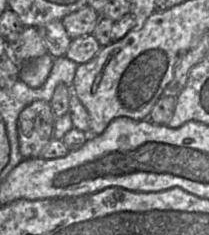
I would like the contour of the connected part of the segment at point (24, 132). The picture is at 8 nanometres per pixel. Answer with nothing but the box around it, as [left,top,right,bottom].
[17,100,55,159]

